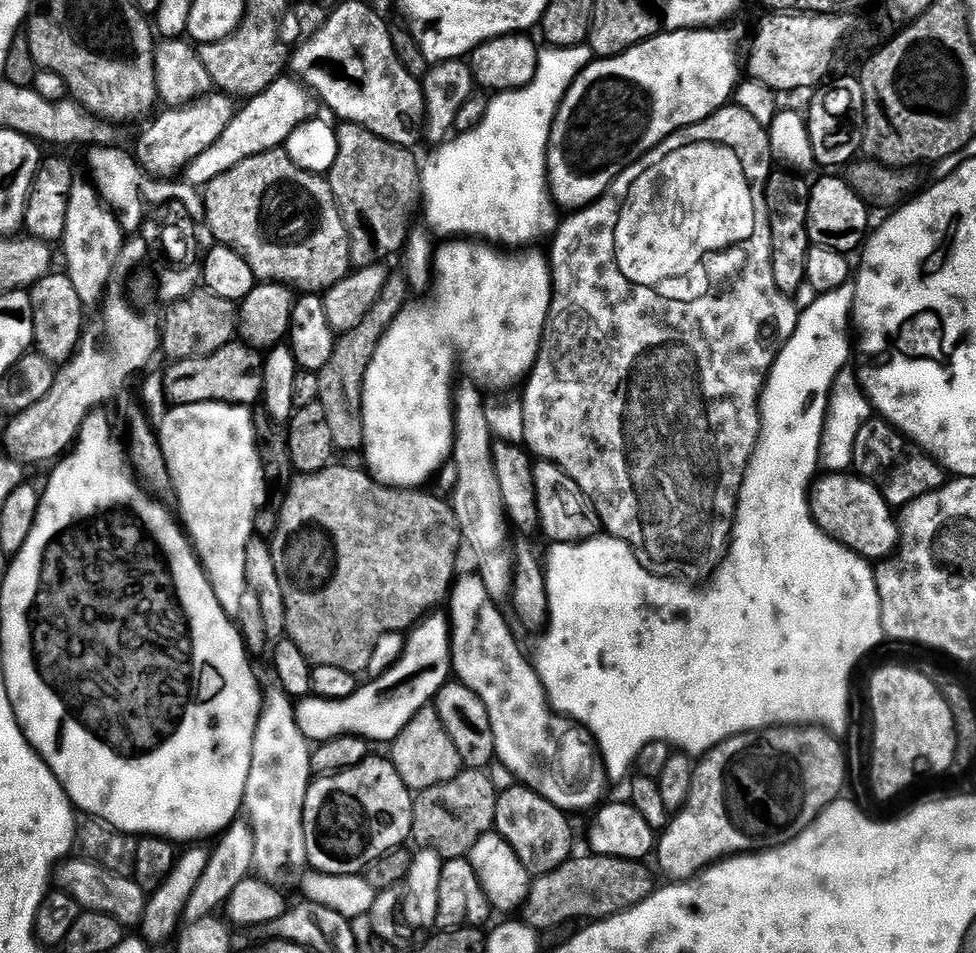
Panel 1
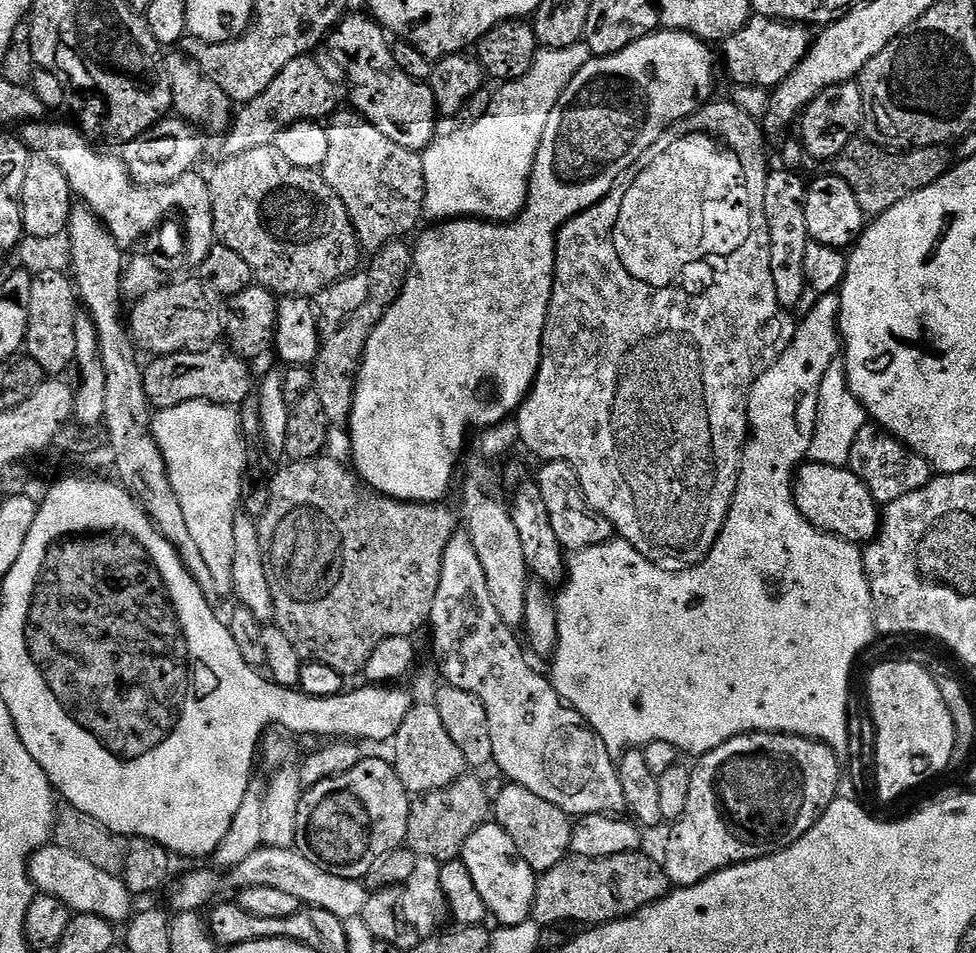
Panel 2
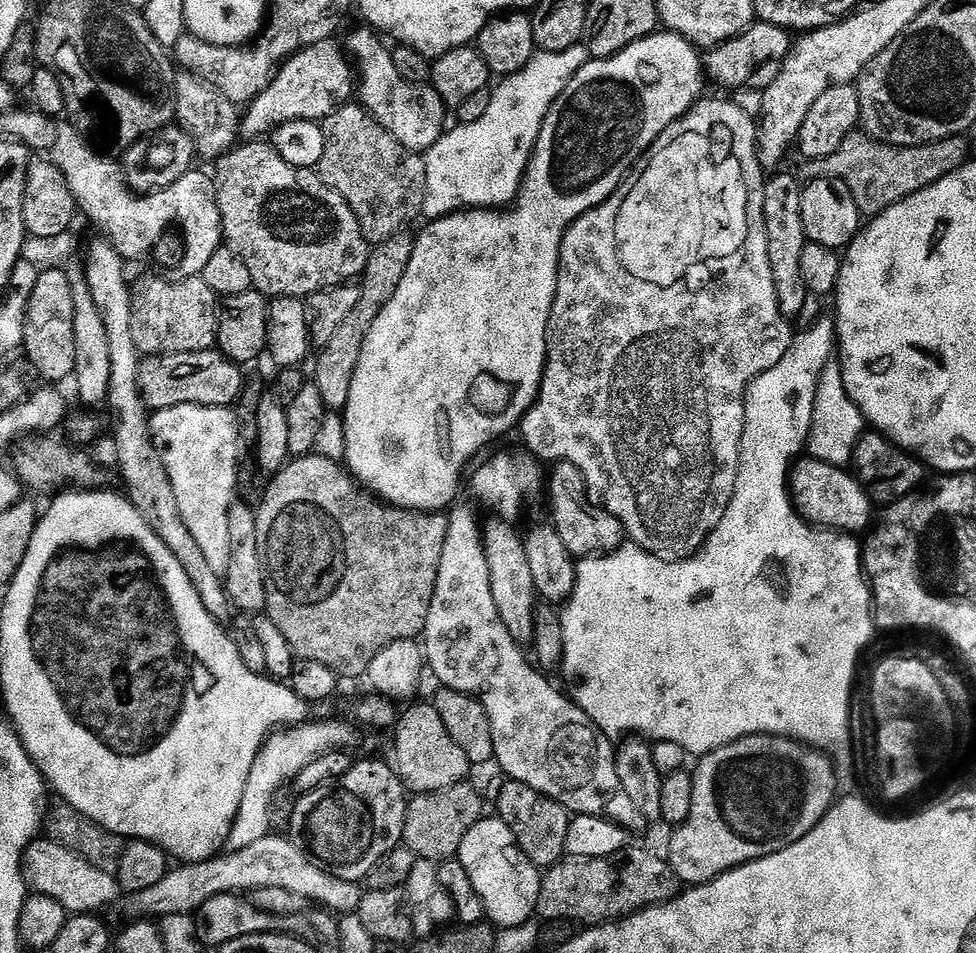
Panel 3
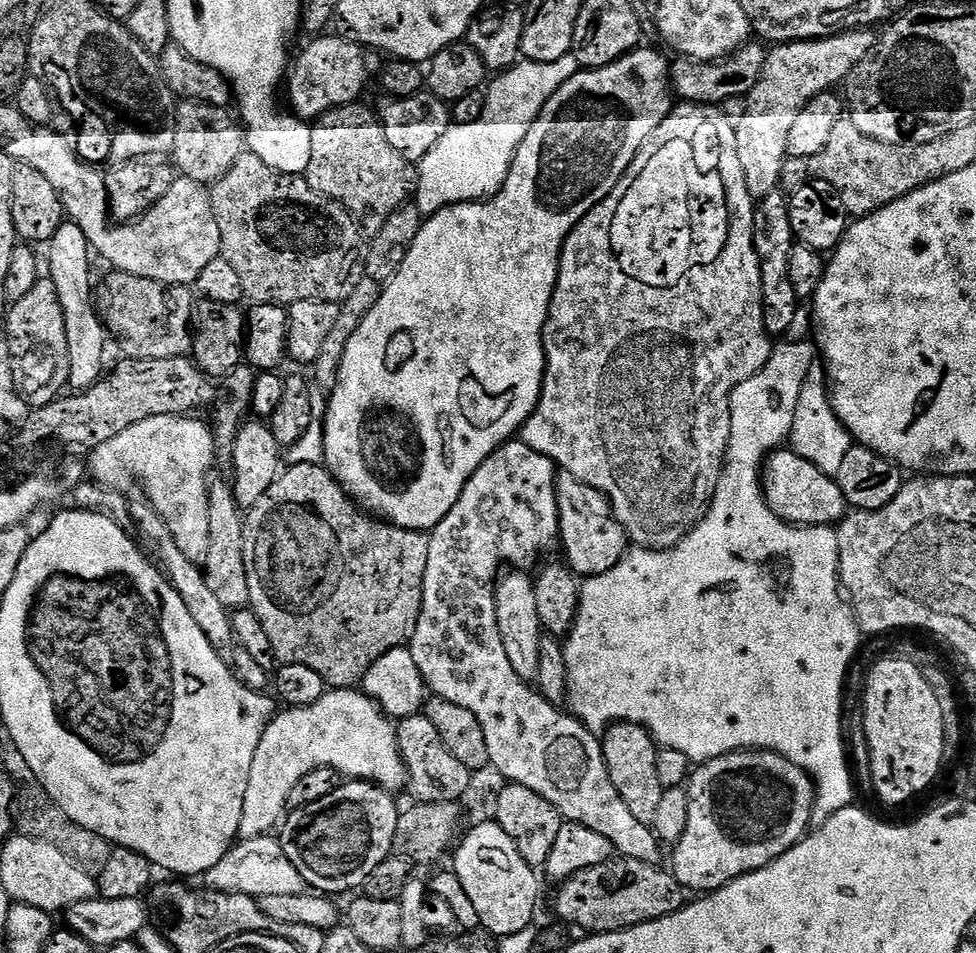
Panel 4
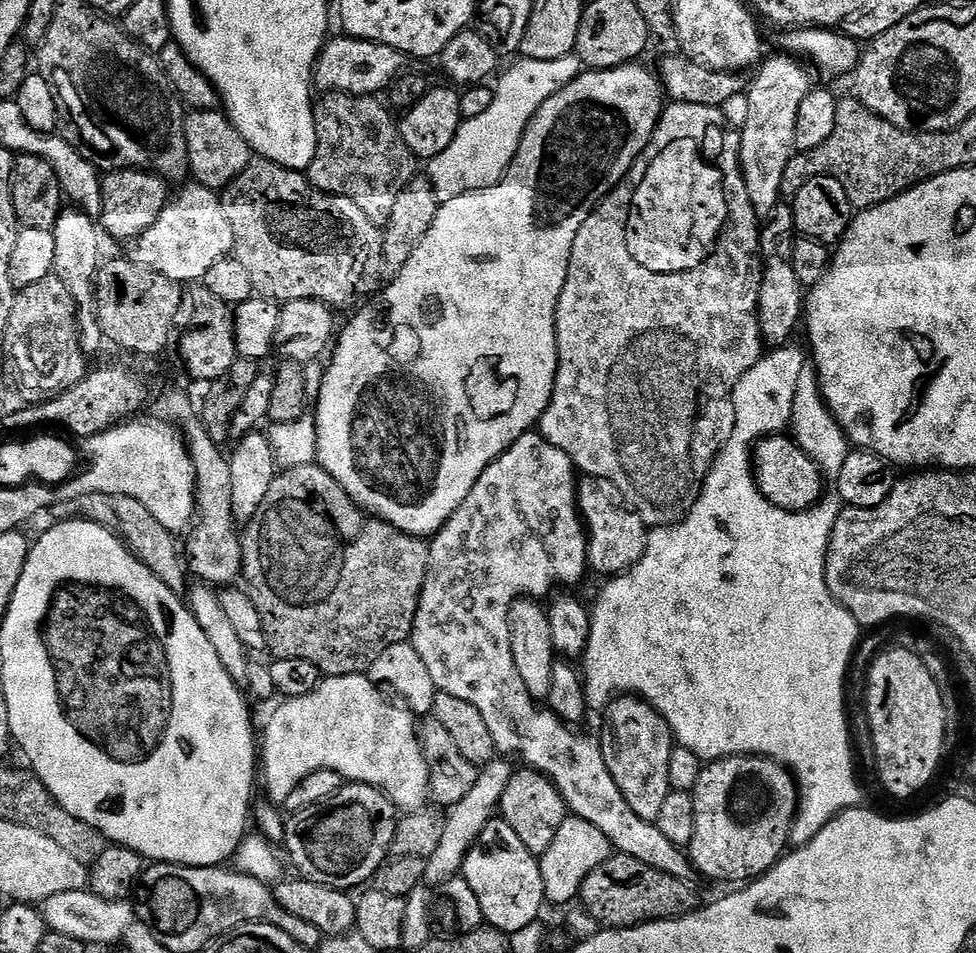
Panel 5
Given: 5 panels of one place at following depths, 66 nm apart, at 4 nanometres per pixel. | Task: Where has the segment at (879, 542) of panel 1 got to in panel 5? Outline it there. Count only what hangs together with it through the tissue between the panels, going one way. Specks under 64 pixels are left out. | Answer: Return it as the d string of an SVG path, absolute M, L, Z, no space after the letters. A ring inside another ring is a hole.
M769 434L755 445L754 479L769 503L786 512L805 512L820 503L825 491L820 468L797 446L794 439L786 438L784 434Z

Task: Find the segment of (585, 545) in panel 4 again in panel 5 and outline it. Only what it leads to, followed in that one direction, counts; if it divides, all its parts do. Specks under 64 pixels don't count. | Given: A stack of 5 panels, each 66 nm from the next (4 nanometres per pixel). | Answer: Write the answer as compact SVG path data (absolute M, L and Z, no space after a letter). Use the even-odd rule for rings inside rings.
M584 483L578 488L578 511L586 529L588 567L593 573L596 571L598 575L604 576L603 578L619 576L621 572L626 572L632 565L637 564L643 556L646 547L646 526L639 516L628 510L623 512L610 497L603 496L595 488L595 483Z

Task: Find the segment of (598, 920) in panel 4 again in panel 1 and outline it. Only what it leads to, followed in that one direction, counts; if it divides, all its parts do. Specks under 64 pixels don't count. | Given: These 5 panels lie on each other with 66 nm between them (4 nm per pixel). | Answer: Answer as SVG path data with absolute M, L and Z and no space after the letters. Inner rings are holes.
M577 855L569 858L562 866L555 868L553 872L548 872L545 876L535 877L531 881L528 889L528 899L524 901L522 909L522 919L525 924L537 930L558 927L560 924L572 924L576 920L580 922L595 922L606 920L608 917L630 910L638 906L654 890L652 884L652 872L647 867L647 863L639 860L623 860L617 856L588 856Z

